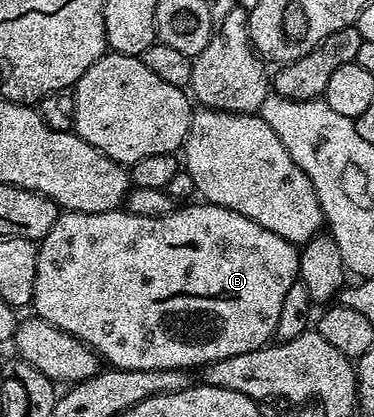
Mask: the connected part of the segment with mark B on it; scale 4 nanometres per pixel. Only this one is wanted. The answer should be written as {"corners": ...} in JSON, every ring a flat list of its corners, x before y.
{"corners":[[194,204,183,205,186,206,183,210,182,207,176,208,168,216,155,218,132,216,125,208,95,214,59,213,56,224,52,224,52,228,37,243,33,313,48,324,79,338,95,354,105,361,107,358,110,361,107,363,116,370,186,370,190,366,201,368,210,362,224,360,228,356,240,356,240,352,252,352,258,346,267,345,275,337,284,296,288,296,291,284,299,281,299,247,276,236,276,232,268,232,268,228,260,228,260,224,256,224,248,216,240,216,240,212,209,204,190,205]]}

